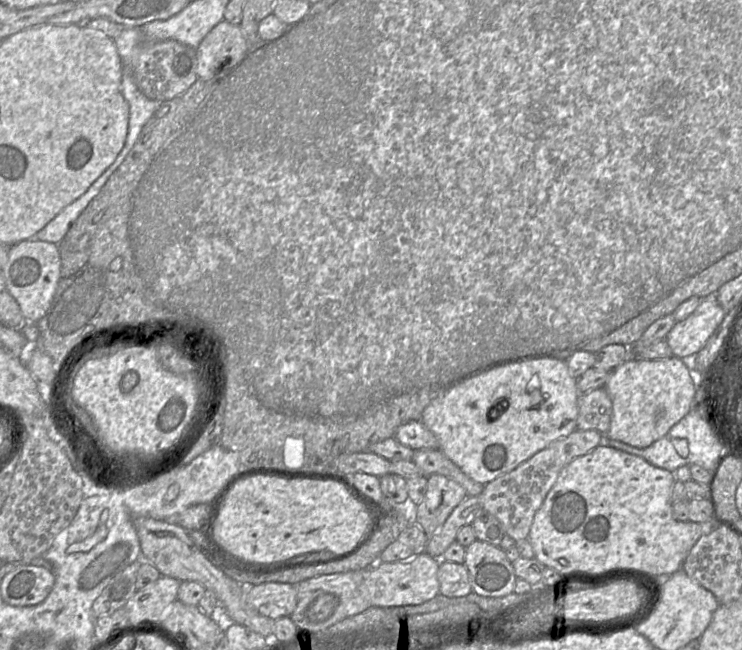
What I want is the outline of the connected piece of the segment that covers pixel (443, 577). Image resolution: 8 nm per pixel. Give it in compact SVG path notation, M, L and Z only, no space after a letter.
M440 560L437 578L439 591L446 597L463 597L472 592L468 571L463 564Z

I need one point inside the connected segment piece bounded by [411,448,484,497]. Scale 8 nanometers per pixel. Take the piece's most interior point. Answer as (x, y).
(431, 461)

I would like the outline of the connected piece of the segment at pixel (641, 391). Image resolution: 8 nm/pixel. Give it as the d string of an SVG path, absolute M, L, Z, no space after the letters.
M633 358L612 370L603 387L612 401L608 431L603 434L637 448L646 448L662 438L691 410L696 388L688 367L680 358Z

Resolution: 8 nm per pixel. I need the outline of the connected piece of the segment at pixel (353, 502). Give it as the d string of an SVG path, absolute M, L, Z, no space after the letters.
M254 475L237 482L228 493L213 534L221 546L239 558L274 563L323 550L335 554L354 551L369 542L377 519L371 502L352 482Z

